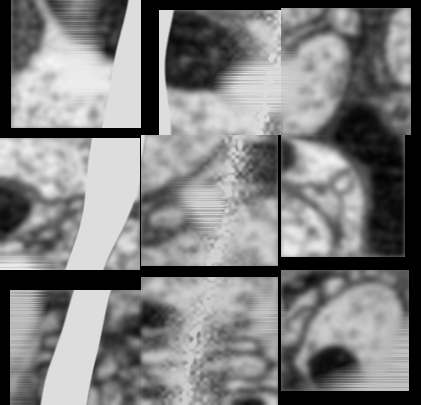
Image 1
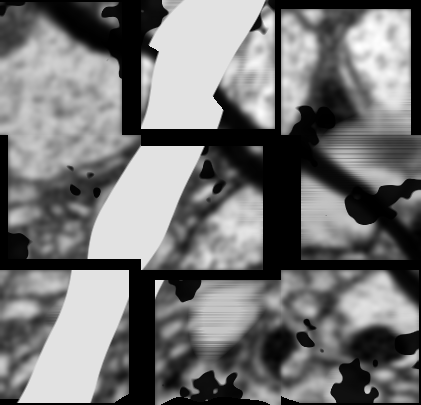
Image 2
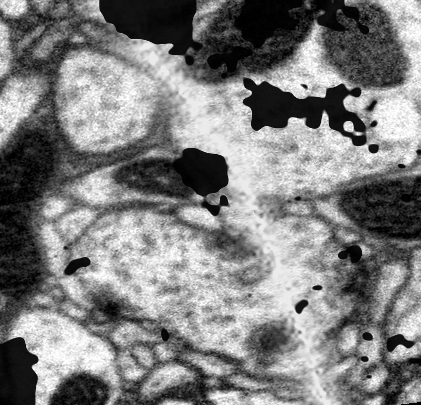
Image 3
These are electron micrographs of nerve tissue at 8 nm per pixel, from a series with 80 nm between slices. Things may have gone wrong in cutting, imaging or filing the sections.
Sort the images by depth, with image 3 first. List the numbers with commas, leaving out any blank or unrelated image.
3, 1, 2

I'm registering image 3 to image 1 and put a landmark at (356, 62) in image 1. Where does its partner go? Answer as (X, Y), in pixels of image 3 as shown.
(49, 72)

